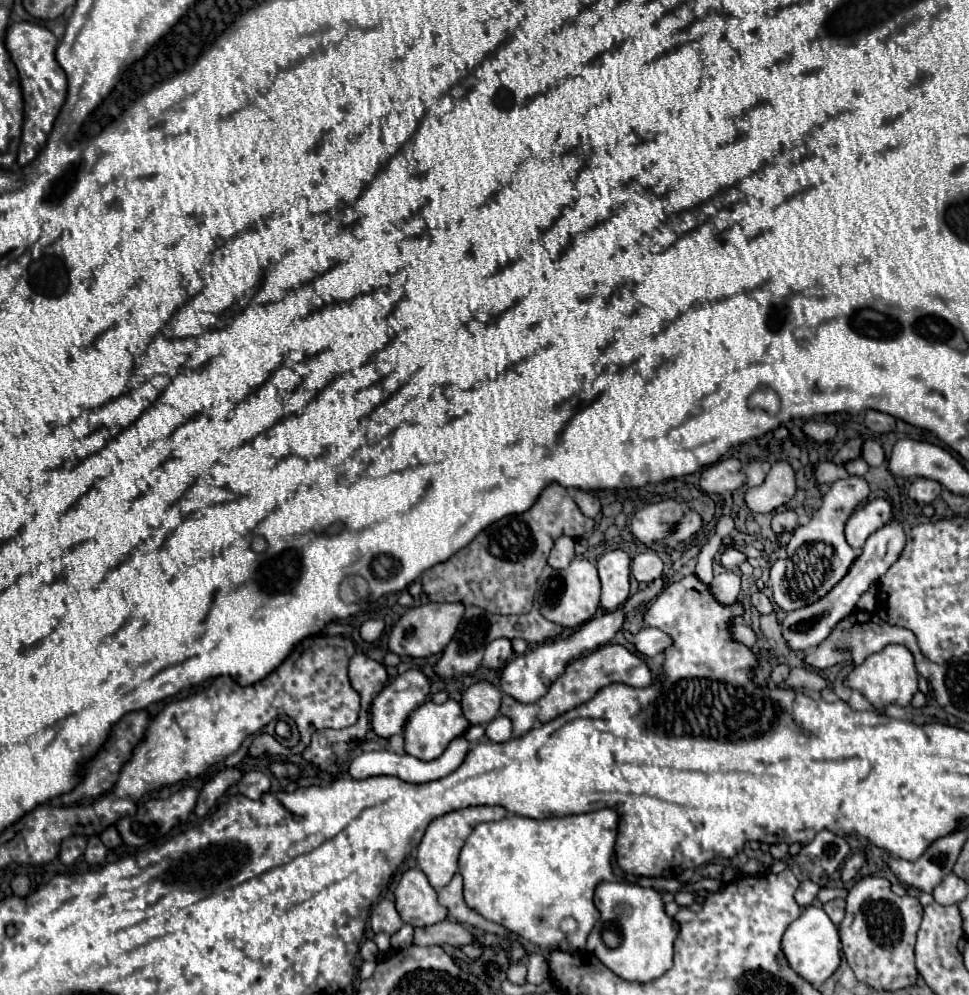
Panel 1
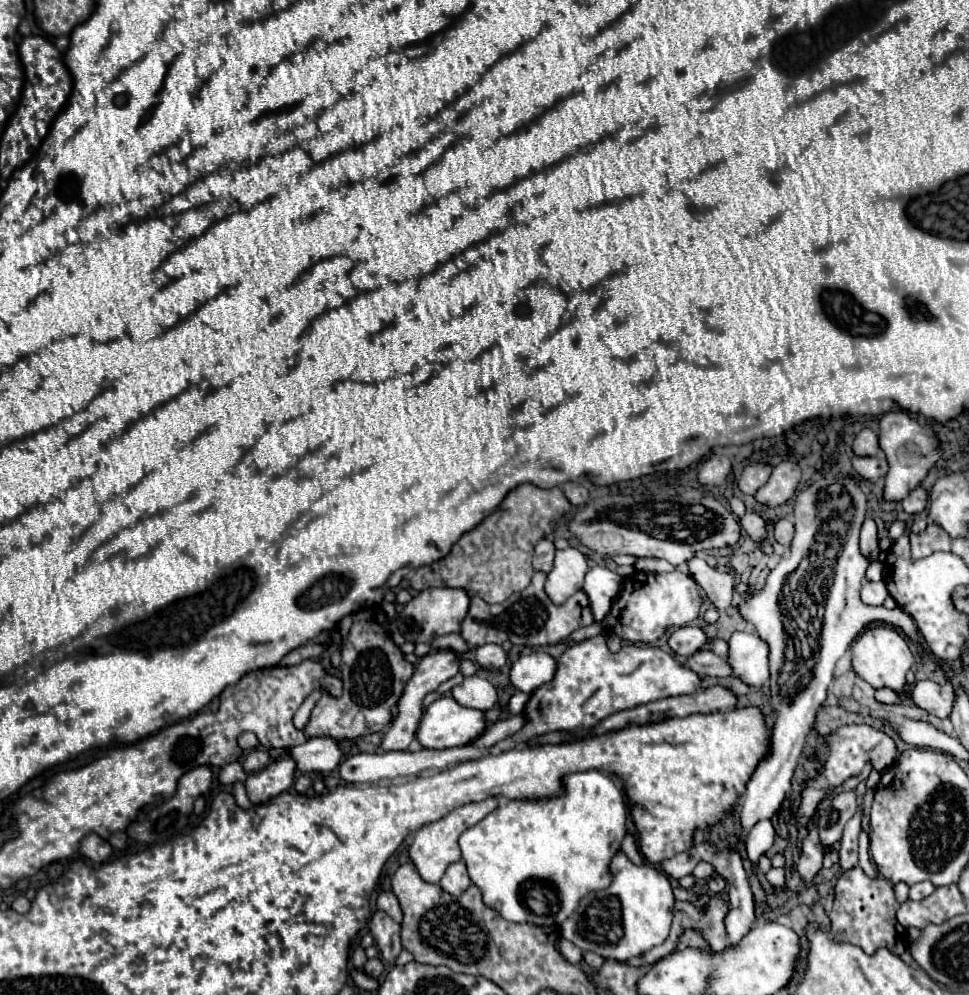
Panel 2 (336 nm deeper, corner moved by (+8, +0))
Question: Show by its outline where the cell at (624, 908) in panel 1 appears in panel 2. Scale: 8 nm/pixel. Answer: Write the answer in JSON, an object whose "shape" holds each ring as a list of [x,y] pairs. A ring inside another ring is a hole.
{"shape":[[[617,852],[613,858],[613,876],[615,880],[611,882],[609,888],[591,892],[585,898],[581,898],[577,910],[561,924],[561,934],[565,940],[573,942],[581,950],[597,952],[609,960],[629,960],[633,956],[651,950],[653,946],[663,944],[663,940],[669,936],[675,898],[673,898],[673,888],[669,884],[669,878],[661,870],[657,870],[651,864],[635,866],[623,852]]]}

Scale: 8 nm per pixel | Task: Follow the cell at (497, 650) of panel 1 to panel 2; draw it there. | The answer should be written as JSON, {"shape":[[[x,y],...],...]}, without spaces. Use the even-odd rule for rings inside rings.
{"shape":[[[485,644],[475,650],[475,660],[481,668],[503,668],[507,662],[507,652],[497,644]]]}

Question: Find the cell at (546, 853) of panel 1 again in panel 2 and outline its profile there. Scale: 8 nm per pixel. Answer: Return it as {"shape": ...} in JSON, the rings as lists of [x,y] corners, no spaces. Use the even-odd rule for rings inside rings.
{"shape":[[[585,770],[565,774],[563,794],[557,798],[509,800],[505,806],[495,808],[479,824],[467,828],[459,836],[459,848],[469,870],[469,878],[481,888],[483,902],[487,906],[499,910],[499,914],[511,922],[559,926],[575,912],[583,894],[603,890],[611,884],[613,876],[609,872],[609,862],[621,850],[621,842],[627,832],[625,822],[625,798],[613,778],[599,770]]]}

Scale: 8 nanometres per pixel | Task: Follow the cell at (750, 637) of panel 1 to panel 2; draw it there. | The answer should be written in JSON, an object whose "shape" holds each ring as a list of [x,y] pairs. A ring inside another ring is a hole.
{"shape":[[[683,626],[669,636],[669,646],[675,650],[675,654],[685,658],[701,650],[705,644],[707,644],[707,636],[697,626]]]}

